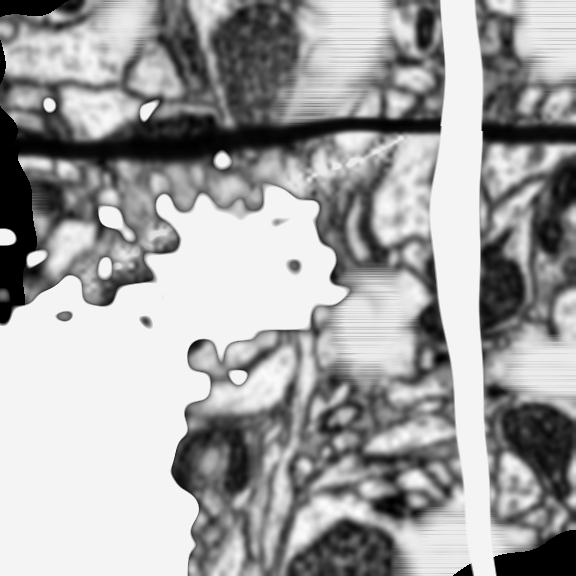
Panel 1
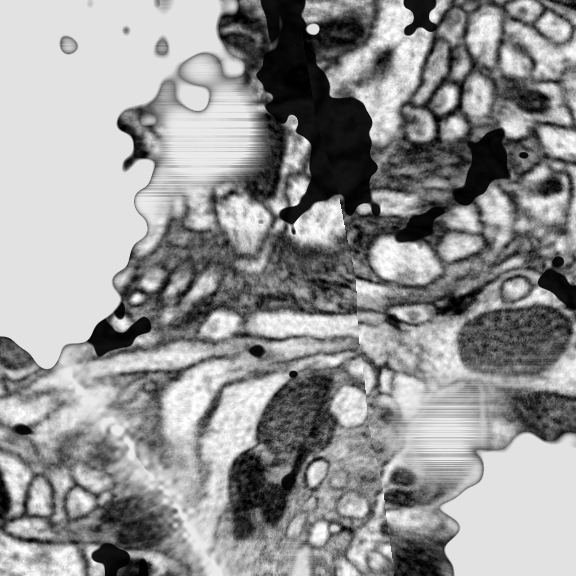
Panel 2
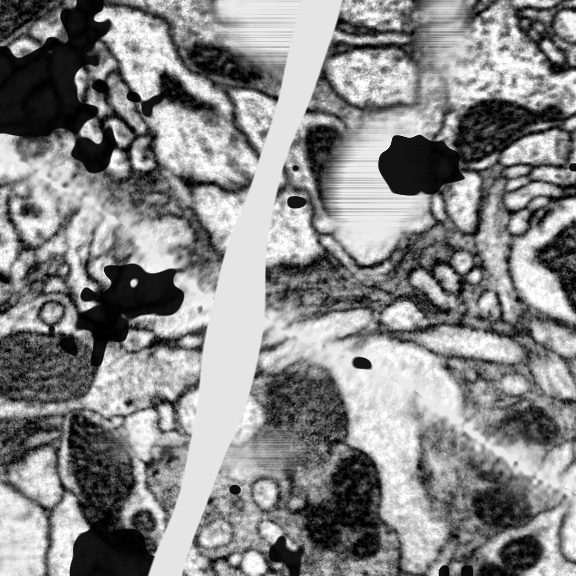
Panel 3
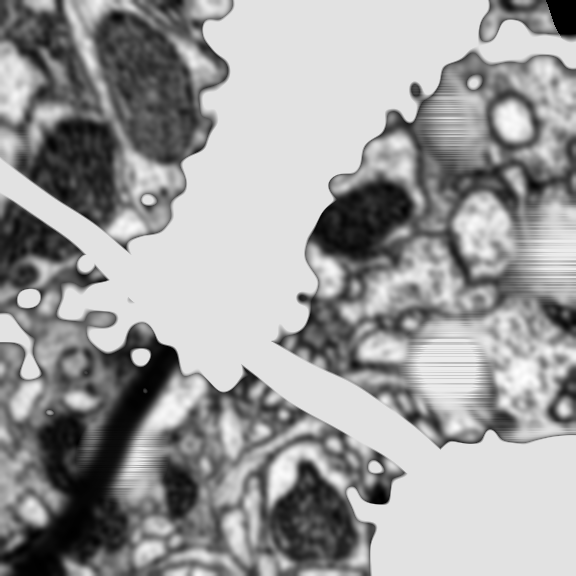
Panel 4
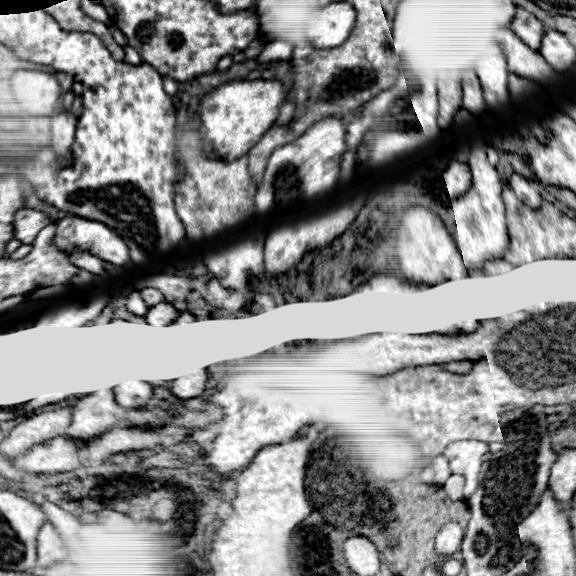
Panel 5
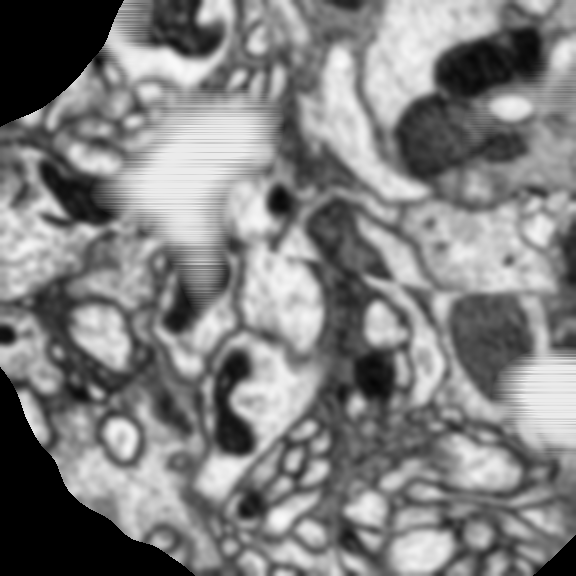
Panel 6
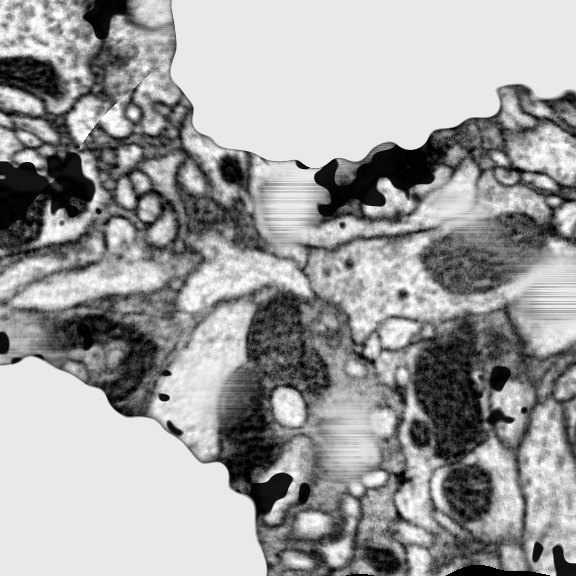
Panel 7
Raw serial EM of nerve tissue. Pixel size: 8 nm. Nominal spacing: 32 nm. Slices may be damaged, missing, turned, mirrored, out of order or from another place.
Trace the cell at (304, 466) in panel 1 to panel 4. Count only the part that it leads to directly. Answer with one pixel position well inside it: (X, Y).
(260, 431)

